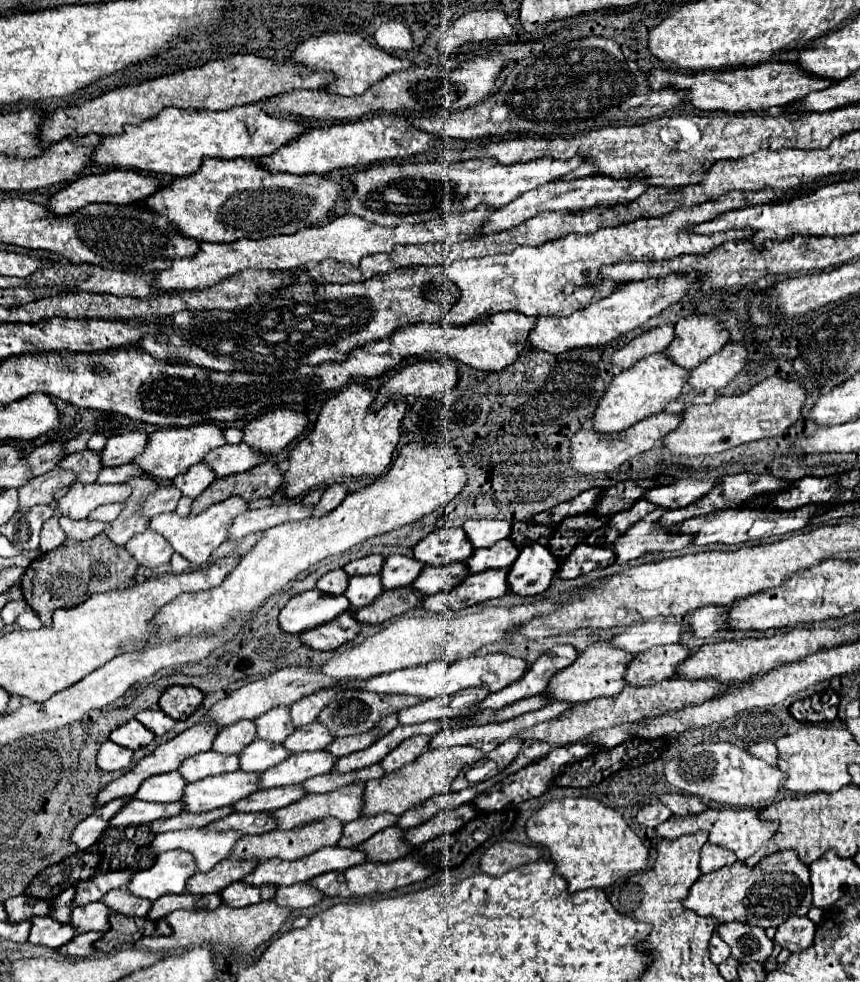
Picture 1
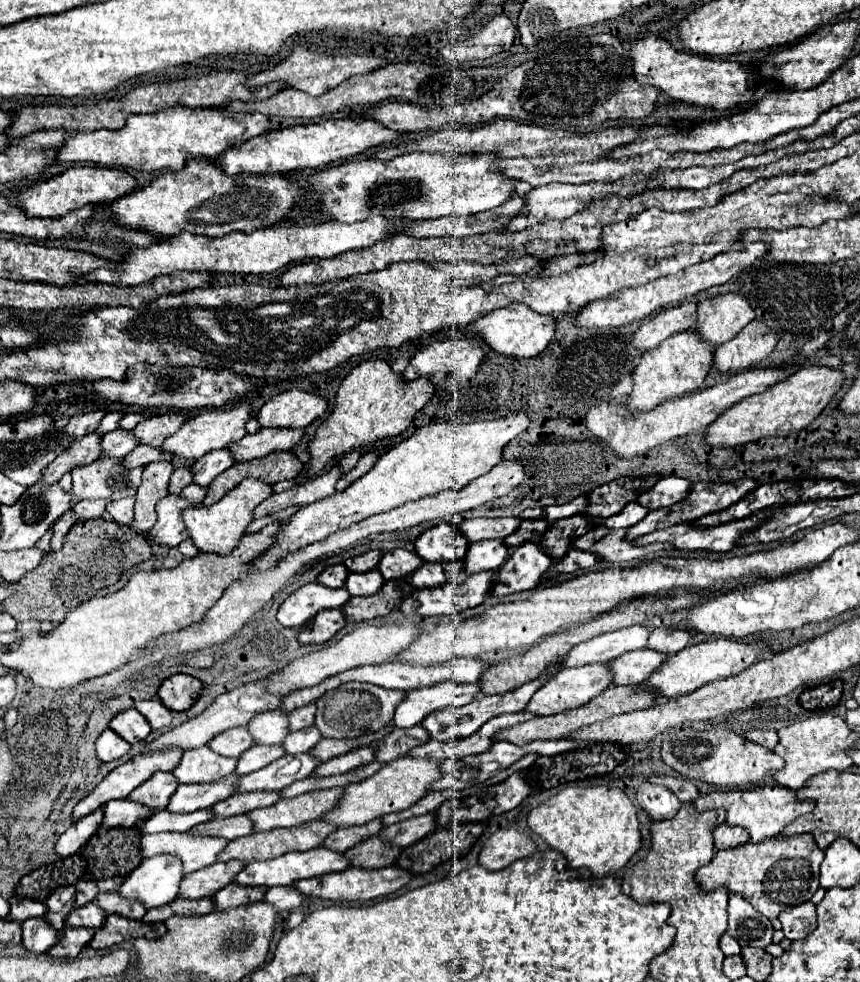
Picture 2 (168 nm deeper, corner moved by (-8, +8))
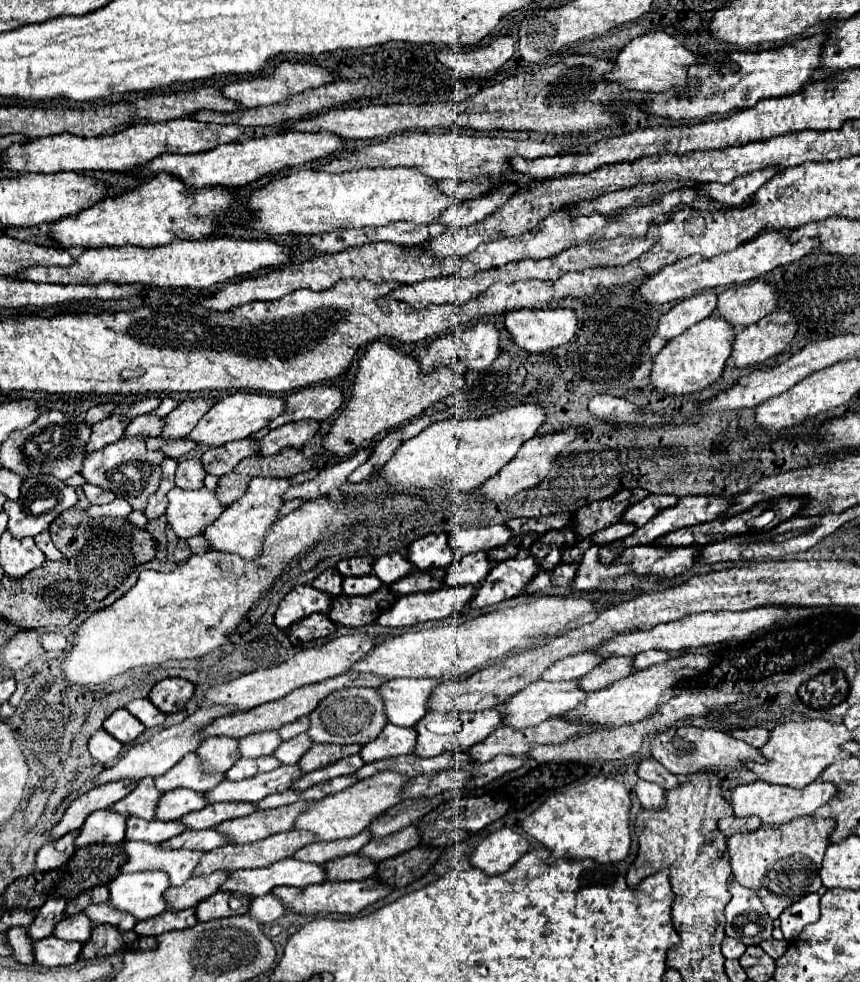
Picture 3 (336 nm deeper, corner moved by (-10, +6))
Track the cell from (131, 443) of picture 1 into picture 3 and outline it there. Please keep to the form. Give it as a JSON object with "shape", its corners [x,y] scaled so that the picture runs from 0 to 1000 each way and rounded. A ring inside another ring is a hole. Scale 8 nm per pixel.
{"shape":[[[217,406],[213,408],[208,414],[203,414],[194,425],[192,425],[192,433],[187,439],[190,447],[210,447],[217,445],[220,439],[231,431],[231,427],[248,414],[248,406]]]}

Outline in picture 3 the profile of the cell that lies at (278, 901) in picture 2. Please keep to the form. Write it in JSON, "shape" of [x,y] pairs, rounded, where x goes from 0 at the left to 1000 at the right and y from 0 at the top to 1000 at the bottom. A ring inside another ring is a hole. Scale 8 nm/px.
{"shape":[[[310,909],[306,913],[297,913],[290,924],[290,932],[297,934],[301,940],[315,940],[334,930],[334,924],[329,924],[329,918],[320,913],[317,909]]]}

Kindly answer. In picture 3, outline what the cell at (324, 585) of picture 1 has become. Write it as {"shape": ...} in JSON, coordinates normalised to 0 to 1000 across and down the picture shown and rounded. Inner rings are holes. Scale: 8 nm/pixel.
{"shape":[[[385,577],[385,579],[376,581],[376,584],[364,592],[364,598],[371,600],[371,602],[383,604],[383,606],[387,606],[387,608],[392,608],[392,606],[399,604],[399,602],[397,602],[397,592],[399,592],[399,586],[394,586],[394,581],[392,581],[390,577]]]}

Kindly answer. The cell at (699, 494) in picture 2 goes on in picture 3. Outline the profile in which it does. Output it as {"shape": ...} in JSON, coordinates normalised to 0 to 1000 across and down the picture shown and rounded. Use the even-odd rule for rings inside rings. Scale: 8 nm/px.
{"shape":[[[801,504],[801,506],[794,506],[794,508],[790,508],[787,514],[776,516],[776,518],[771,518],[766,524],[762,524],[762,529],[757,529],[757,533],[750,533],[748,537],[743,537],[736,545],[727,547],[727,549],[720,549],[720,551],[713,551],[713,553],[708,553],[708,555],[701,555],[699,561],[697,561],[697,569],[699,569],[699,573],[710,573],[710,571],[715,571],[729,557],[759,553],[762,549],[766,549],[766,547],[771,547],[771,545],[776,545],[776,543],[780,543],[780,541],[787,541],[790,537],[803,537],[803,535],[813,535],[813,533],[820,533],[820,531],[834,529],[834,526],[838,526],[841,522],[845,522],[845,518],[850,518],[850,514],[852,514],[850,508],[852,508],[852,506],[841,506],[841,504],[836,504],[836,506],[822,506],[822,504],[813,504],[813,506]]]}

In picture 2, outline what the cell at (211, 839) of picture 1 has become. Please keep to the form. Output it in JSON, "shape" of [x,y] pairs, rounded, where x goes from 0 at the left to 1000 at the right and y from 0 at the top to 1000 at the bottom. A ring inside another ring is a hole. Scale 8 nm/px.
{"shape":[[[183,848],[183,850],[166,850],[164,852],[164,873],[178,873],[178,871],[203,871],[213,879],[213,889],[224,889],[229,885],[236,885],[241,881],[248,881],[252,877],[252,869],[264,860],[257,852],[229,852],[220,848]]]}

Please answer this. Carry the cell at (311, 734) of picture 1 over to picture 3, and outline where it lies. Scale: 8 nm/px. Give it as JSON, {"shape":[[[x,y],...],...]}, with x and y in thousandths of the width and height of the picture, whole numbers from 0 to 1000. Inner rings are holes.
{"shape":[[[350,746],[336,755],[329,755],[324,759],[324,763],[317,767],[327,777],[334,777],[334,779],[341,779],[341,777],[348,777],[348,773],[355,769],[355,765],[362,761],[362,751],[357,746]]]}

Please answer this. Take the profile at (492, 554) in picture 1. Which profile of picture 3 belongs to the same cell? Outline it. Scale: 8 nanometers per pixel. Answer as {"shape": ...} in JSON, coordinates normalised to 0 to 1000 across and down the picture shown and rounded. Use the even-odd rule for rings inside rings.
{"shape":[[[555,561],[548,565],[538,565],[529,575],[522,577],[517,594],[524,598],[536,596],[559,596],[566,588],[566,581],[571,581],[573,571],[566,567],[564,561]]]}

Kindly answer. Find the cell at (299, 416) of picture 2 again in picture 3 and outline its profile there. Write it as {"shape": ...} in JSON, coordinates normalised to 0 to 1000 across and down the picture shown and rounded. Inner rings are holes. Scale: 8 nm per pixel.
{"shape":[[[357,394],[331,404],[331,419],[313,429],[313,437],[320,437],[338,429],[376,429],[399,410],[399,400],[392,394]]]}

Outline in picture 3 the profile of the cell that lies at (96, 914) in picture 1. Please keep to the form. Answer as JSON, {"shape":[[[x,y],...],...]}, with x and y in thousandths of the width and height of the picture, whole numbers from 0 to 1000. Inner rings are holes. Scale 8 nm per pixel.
{"shape":[[[90,930],[90,932],[76,934],[73,938],[69,938],[62,952],[69,956],[76,956],[76,958],[99,960],[106,954],[106,946],[108,946],[106,936],[101,936],[99,930]]]}

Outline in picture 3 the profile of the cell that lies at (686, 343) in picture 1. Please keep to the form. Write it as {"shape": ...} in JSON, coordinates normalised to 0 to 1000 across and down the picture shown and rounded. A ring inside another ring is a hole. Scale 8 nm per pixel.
{"shape":[[[885,286],[848,292],[834,300],[834,321],[852,333],[866,333],[887,325],[901,315],[901,311],[901,292]]]}

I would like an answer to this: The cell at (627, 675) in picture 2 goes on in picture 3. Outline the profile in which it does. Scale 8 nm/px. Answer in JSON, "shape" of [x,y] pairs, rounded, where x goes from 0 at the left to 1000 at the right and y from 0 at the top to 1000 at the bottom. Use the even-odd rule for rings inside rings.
{"shape":[[[710,669],[706,673],[701,673],[697,679],[692,679],[687,685],[676,689],[673,696],[683,704],[697,704],[697,702],[710,698],[713,693],[727,691],[729,687],[736,687],[736,685],[738,685],[736,669]]]}

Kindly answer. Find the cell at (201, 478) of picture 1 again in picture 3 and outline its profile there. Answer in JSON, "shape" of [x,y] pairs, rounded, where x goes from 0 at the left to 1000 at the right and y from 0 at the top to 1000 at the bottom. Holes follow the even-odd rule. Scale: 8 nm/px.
{"shape":[[[283,447],[273,451],[262,451],[259,455],[241,457],[234,465],[234,471],[243,484],[257,486],[269,482],[280,467],[297,463],[297,459],[299,459],[299,451],[294,447]]]}

